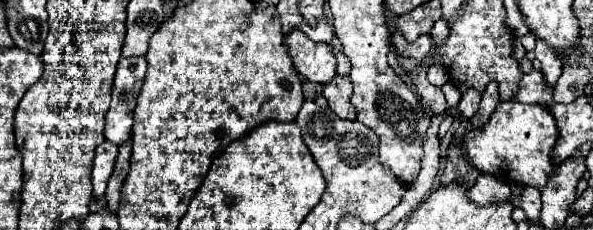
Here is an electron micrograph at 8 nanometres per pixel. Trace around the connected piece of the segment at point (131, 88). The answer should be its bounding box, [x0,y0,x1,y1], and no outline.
[105,57,147,145]

